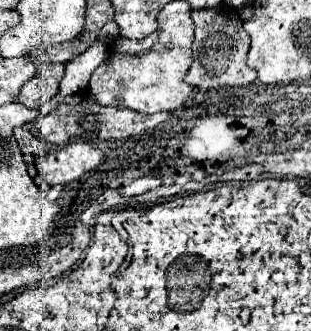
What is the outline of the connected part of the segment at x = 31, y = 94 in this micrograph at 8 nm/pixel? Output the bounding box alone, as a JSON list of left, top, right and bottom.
[18,63,62,109]

